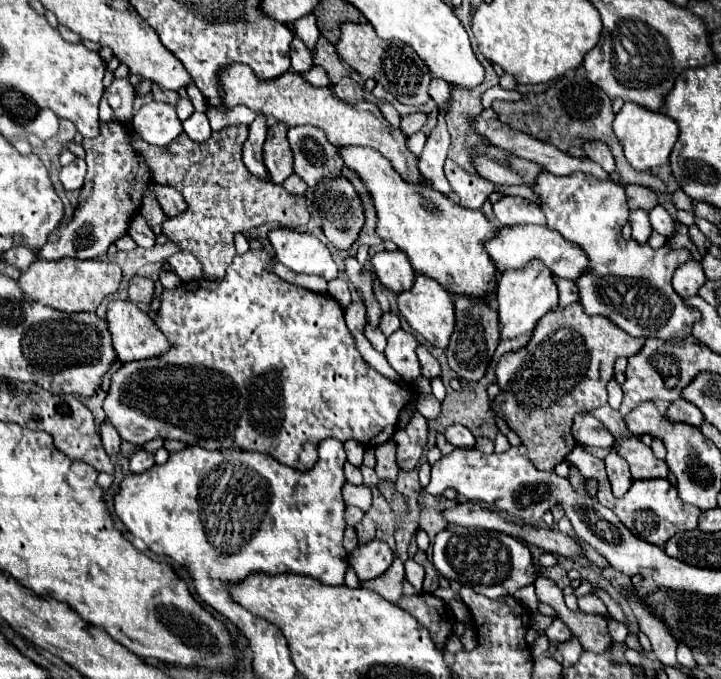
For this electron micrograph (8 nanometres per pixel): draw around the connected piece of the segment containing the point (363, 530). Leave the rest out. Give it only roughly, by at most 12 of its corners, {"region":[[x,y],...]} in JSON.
{"region":[[368,516],[356,526],[360,544],[374,540],[374,522]]}

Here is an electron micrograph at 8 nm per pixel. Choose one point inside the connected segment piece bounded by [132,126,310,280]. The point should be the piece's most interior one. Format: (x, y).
(223, 199)

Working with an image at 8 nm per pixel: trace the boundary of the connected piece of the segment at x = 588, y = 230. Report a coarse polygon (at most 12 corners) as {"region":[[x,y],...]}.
{"region":[[540,172],[548,228],[588,254],[588,316],[678,340],[700,322],[672,288],[690,250],[622,238],[620,182]]}

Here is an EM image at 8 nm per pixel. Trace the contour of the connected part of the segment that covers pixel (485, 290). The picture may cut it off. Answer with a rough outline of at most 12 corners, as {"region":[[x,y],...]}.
{"region":[[338,146],[368,188],[376,234],[448,292],[484,296],[496,222],[376,150]]}

